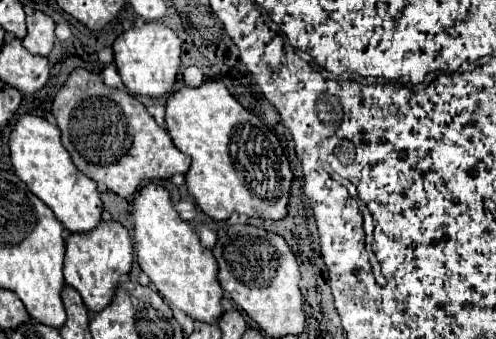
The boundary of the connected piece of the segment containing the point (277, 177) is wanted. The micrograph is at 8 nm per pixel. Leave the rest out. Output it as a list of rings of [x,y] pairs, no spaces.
[[[205,80],[201,86],[183,86],[175,90],[165,102],[165,126],[173,144],[191,156],[191,166],[185,172],[185,186],[195,204],[213,220],[225,220],[231,212],[245,214],[249,218],[279,220],[287,214],[287,200],[291,188],[289,160],[275,134],[251,112],[247,112],[221,82]]]

